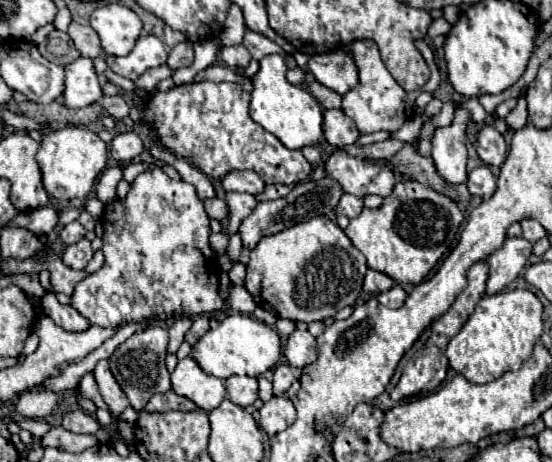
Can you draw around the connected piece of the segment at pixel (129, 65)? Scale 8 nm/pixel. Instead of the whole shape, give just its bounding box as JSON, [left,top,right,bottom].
[105,35,167,81]

